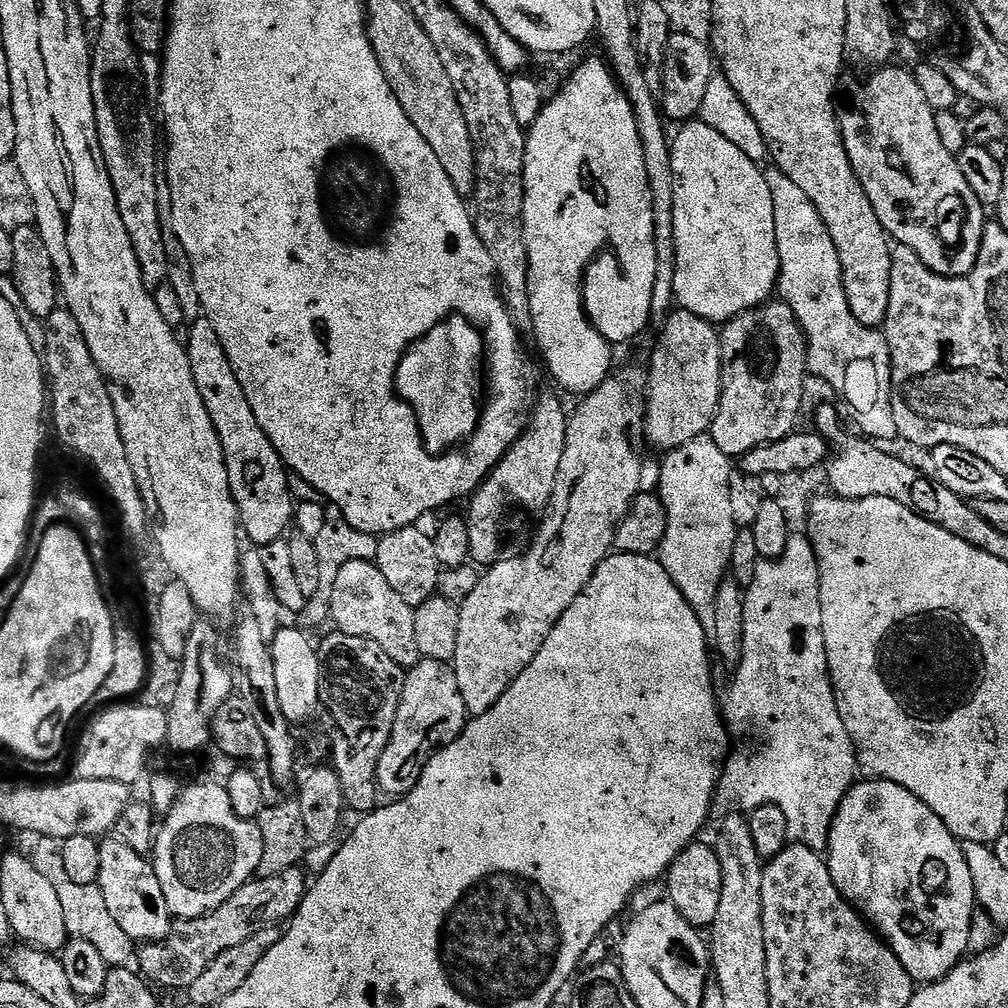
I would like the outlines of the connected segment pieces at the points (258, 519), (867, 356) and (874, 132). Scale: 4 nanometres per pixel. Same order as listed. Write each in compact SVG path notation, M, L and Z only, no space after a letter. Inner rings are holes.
M206 318L199 319L193 322L186 339L190 370L194 370L198 394L202 394L210 422L214 422L214 430L218 430L218 438L222 442L236 515L240 518L243 535L248 535L253 545L272 543L285 535L284 531L294 520L294 499L288 488L290 473L278 450L274 450L270 438L266 438L262 426L258 426L258 418L254 418L246 390L242 390L238 374L234 366L230 366L226 350L222 350L218 330L214 330Z
M765 167L764 177L774 198L776 241L780 255L778 296L783 303L792 307L797 322L804 330L804 338L808 342L809 373L813 377L821 376L838 395L844 396L851 411L864 412L864 424L880 424L880 428L892 428L892 355L883 331L867 328L858 322L858 318L854 318L854 314L850 314L850 302L846 302L846 286L842 278L842 262L838 258L834 238L830 238L830 230L826 230L826 222L822 222L814 202L810 202L806 193L791 178L786 178L780 168Z
M877 67L873 71L876 73L865 84L858 77L852 76L849 80L848 77L841 79L838 85L838 95L834 101L836 120L840 124L840 133L844 139L846 154L850 158L850 166L854 166L854 174L858 174L858 182L862 182L862 190L866 190L866 198L870 198L870 206L874 206L874 214L878 214L878 222L882 222L882 226L896 244L910 246L920 256L926 257L927 263L939 275L964 276L976 264L979 248L982 246L984 227L986 225L986 217L984 218L986 205L978 198L978 194L974 194L974 190L970 190L970 182L966 182L965 176L962 175L959 159L952 156L950 150L946 150L946 146L942 146L942 141L938 139L936 113L933 112L932 107L926 102L926 98L918 86L915 75L909 69L907 72L904 68L892 67ZM928 240L930 243L936 244L936 249L930 254L928 254Z

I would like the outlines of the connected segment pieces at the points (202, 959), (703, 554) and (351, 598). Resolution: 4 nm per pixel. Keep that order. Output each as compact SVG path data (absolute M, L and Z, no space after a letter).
M300 866L277 876L253 878L237 892L230 894L230 898L226 898L226 902L222 902L222 906L213 912L207 912L197 920L180 920L166 939L145 943L138 952L139 971L153 985L187 990L199 978L202 970L206 970L206 966L218 958L218 954L234 946L242 946L242 942L258 934L258 930L275 928L291 921L309 887L309 877Z
M705 434L686 442L680 448L667 453L664 465L660 468L660 501L666 506L666 538L662 538L658 559L661 566L670 574L674 586L682 590L686 602L702 622L704 631L715 633L716 603L720 597L720 583L729 575L735 538L738 531L736 508L732 505L733 461L714 442L711 434Z
M350 561L338 573L334 583L331 623L336 632L354 638L378 642L394 662L407 670L419 664L422 657L418 650L418 634L414 631L416 609L412 608L390 582L376 568L373 561Z

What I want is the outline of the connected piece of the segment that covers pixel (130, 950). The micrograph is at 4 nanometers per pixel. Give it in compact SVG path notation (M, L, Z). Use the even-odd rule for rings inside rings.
M49 836L39 837L34 843L34 850L30 852L30 859L35 869L38 870L38 874L43 874L54 885L54 890L57 891L58 898L61 899L62 914L65 915L66 928L71 937L76 936L86 939L98 948L98 954L100 954L103 960L109 965L109 967L125 967L129 965L136 954L136 944L132 941L128 934L124 931L122 926L119 926L107 909L106 898L103 897L100 886L95 884L80 884L72 883L71 879L66 873L66 868L61 856L61 850L63 843Z

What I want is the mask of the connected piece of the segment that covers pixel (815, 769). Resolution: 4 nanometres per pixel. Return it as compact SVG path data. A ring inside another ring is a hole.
M794 534L786 542L786 550L777 560L760 558L757 562L757 574L753 584L744 593L744 656L735 669L736 681L728 692L728 701L722 704L722 715L728 725L730 737L730 751L724 762L724 771L720 777L719 791L724 792L728 800L737 804L739 811L750 814L763 804L777 804L782 814L788 816L789 841L812 848L823 853L828 847L828 835L832 829L834 818L838 814L838 806L842 798L852 789L858 780L858 765L856 762L856 747L852 745L850 734L842 722L842 714L838 710L836 691L832 689L832 679L828 676L828 663L826 662L826 646L822 638L822 602L820 601L820 571L818 558L814 554L814 546L807 535Z

